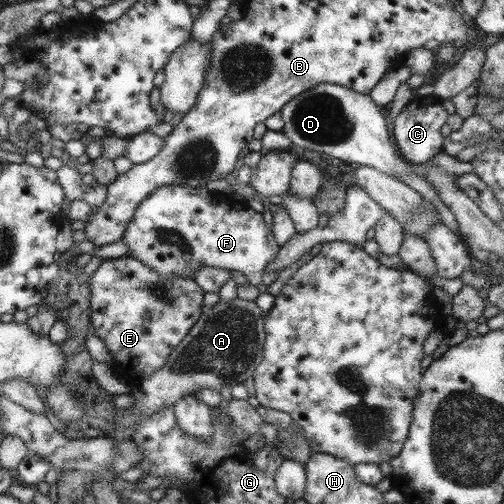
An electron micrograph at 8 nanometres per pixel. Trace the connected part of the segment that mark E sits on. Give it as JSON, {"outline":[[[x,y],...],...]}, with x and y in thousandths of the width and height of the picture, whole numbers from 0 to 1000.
{"outline":[[[266,512],[204,514],[175,552],[179,571],[179,633],[187,665],[224,706],[222,732],[244,746],[260,770],[329,716],[331,704],[359,679],[403,613],[405,575],[375,552],[319,552],[306,536]]]}

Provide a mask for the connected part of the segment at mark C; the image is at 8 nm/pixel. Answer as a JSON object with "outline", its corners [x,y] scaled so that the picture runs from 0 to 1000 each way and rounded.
{"outline":[[[823,188],[778,236],[778,270],[784,286],[788,286],[788,302],[796,313],[821,331],[847,323],[847,317],[855,317],[877,300],[877,272],[885,262],[883,246],[891,232],[877,210],[877,200],[859,188],[849,192]]]}

